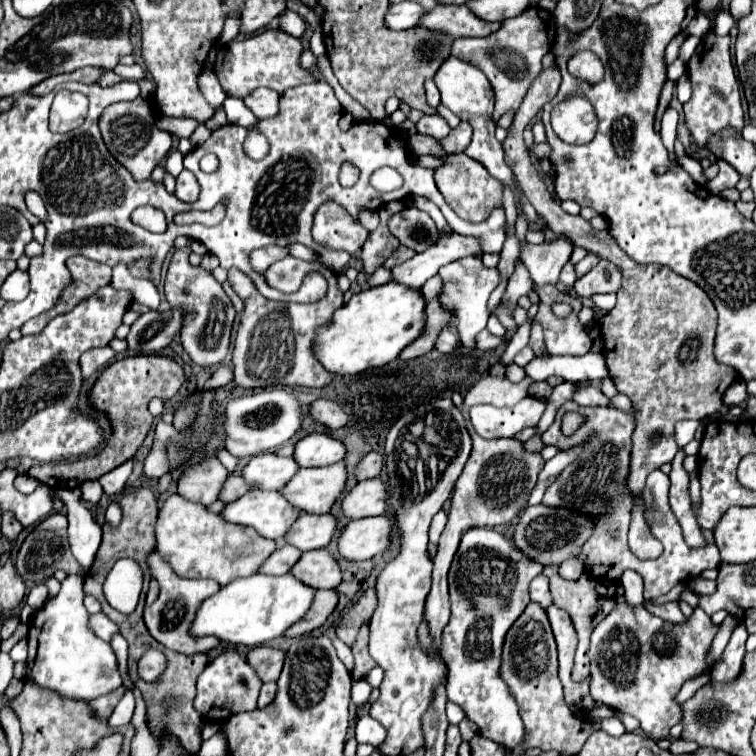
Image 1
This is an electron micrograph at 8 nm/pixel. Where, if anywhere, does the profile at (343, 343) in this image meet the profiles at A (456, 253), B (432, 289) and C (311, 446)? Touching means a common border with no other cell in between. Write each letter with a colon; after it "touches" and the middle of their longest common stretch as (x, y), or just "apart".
A: touches (405, 284)
B: touches (423, 294)
C: apart

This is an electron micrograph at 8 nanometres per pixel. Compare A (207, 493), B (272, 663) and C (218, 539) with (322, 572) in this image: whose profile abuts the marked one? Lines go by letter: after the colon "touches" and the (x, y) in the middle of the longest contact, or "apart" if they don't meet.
A: apart
B: apart
C: apart

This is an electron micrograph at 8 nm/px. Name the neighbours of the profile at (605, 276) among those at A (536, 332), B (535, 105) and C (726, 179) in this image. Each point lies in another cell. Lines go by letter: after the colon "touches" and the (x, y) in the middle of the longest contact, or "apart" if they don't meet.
A: apart
B: touches (620, 270)
C: apart

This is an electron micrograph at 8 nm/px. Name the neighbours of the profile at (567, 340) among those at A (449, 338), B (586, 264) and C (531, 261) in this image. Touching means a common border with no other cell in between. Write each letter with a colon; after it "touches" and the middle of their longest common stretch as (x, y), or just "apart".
A: apart
B: apart
C: touches (545, 284)

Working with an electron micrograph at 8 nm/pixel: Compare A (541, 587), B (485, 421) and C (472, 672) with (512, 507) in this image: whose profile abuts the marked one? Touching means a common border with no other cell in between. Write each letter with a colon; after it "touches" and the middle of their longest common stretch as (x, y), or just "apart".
A: apart
B: touches (495, 438)
C: touches (447, 582)

